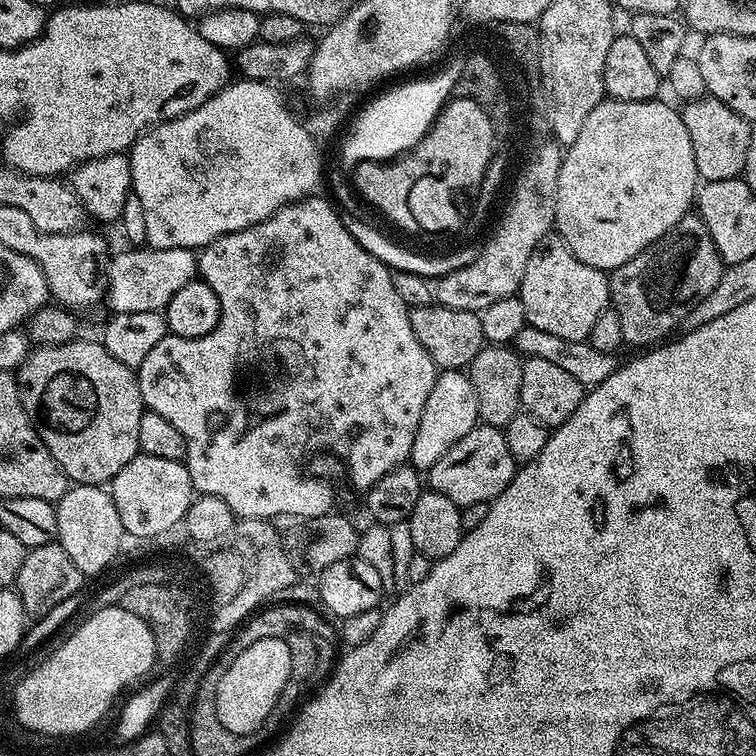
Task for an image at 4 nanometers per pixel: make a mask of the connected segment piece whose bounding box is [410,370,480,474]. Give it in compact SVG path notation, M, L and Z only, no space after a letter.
M441 371L434 382L434 390L430 390L430 398L426 398L422 422L418 422L418 434L414 434L411 466L420 474L427 473L434 462L454 446L454 442L462 442L470 430L477 428L479 420L478 397L474 395L474 386L467 371Z

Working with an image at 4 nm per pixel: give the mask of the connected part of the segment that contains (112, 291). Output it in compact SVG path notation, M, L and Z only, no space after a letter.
M132 246L129 252L120 252L108 264L106 275L106 304L112 307L113 313L142 314L143 312L163 312L168 307L170 298L182 290L198 276L198 256L190 248L149 248L147 246Z

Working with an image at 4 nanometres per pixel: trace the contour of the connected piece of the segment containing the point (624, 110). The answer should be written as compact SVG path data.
M611 98L603 99L587 115L582 130L578 133L578 138L575 138L573 144L566 148L564 154L562 170L558 174L555 231L558 233L559 239L563 240L565 246L574 254L574 258L586 262L586 266L594 266L598 271L605 274L611 274L618 266L633 260L643 248L648 248L655 240L662 238L662 234L671 230L683 216L689 215L696 199L700 175L694 162L694 146L690 142L690 134L684 125L684 117L677 109L675 112L670 105L660 103L659 99L639 100L638 102Z

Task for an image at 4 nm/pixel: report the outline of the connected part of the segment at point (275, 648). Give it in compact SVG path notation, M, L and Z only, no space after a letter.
M262 638L262 642L254 642L254 646L242 650L242 654L238 654L237 660L224 671L218 682L216 705L220 727L239 736L254 734L265 722L273 719L282 690L291 678L290 646L287 639Z

